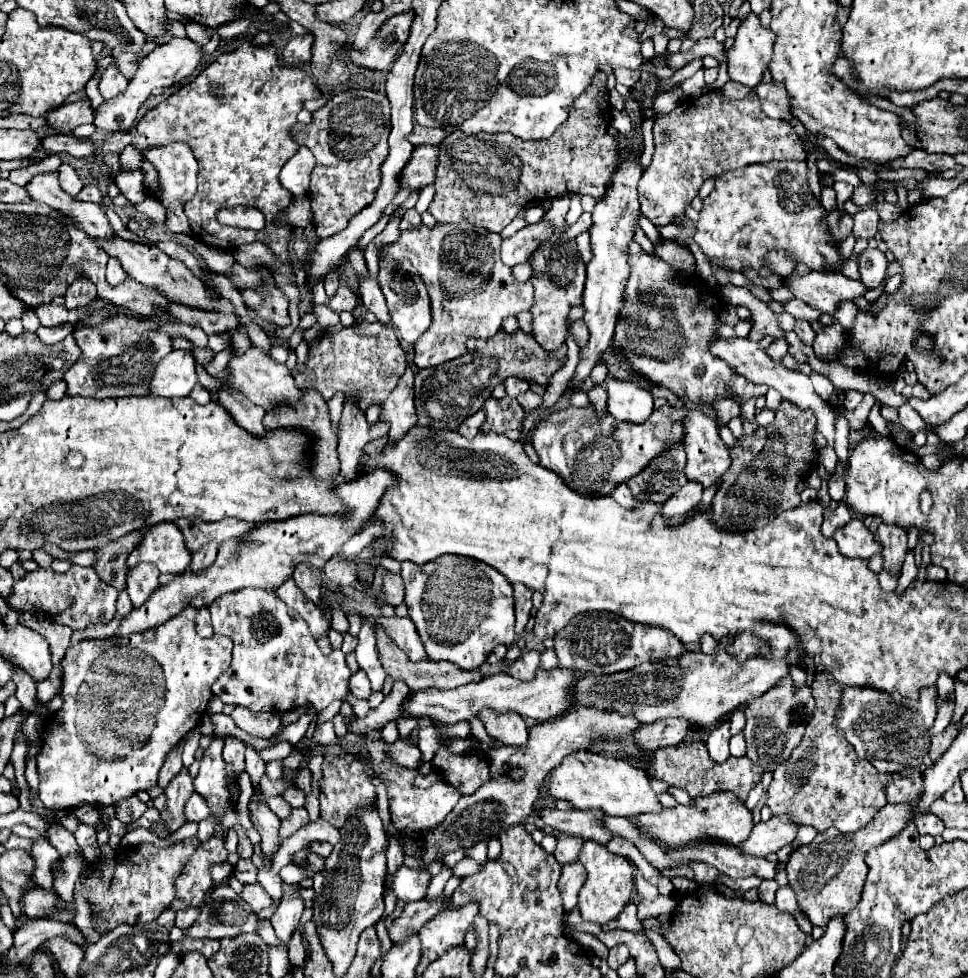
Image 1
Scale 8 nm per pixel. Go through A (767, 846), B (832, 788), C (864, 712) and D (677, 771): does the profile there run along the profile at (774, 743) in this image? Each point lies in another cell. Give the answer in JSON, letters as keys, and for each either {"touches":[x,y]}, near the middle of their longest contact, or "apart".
{"A":"apart","B":{"touches":[804,730]},"C":"apart","D":{"touches":[755,762]}}

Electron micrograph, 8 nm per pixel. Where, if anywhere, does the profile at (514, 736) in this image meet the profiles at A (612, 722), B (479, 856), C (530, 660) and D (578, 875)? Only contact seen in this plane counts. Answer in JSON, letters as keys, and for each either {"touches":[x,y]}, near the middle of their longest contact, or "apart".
{"A":{"touches":[521,744]},"B":"apart","C":"apart","D":"apart"}

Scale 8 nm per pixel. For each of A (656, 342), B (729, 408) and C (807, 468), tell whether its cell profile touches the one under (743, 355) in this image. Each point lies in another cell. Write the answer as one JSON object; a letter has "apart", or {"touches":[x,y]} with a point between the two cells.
{"A":{"touches":[731,367]},"B":"apart","C":{"touches":[803,410]}}

